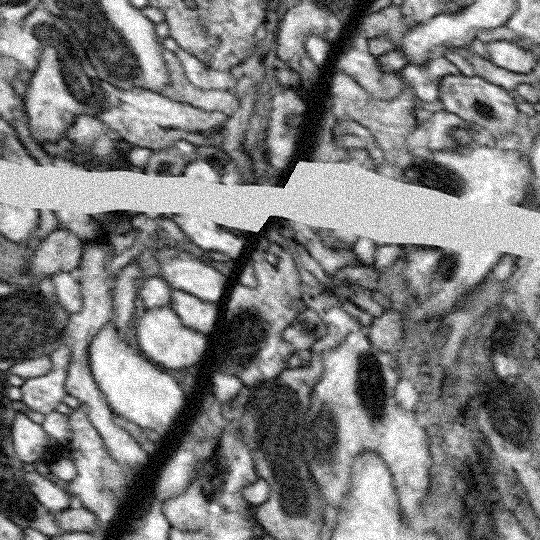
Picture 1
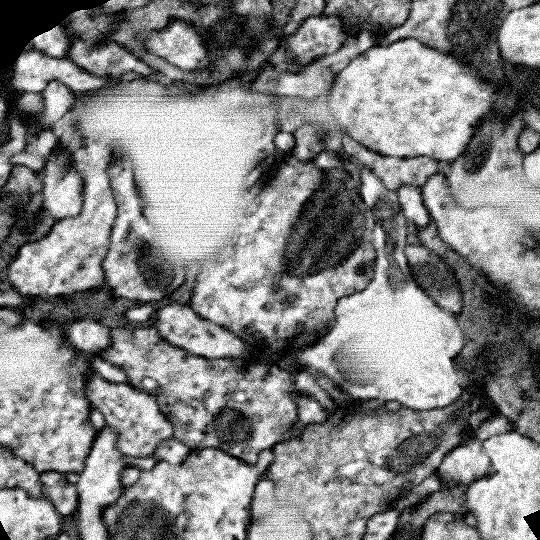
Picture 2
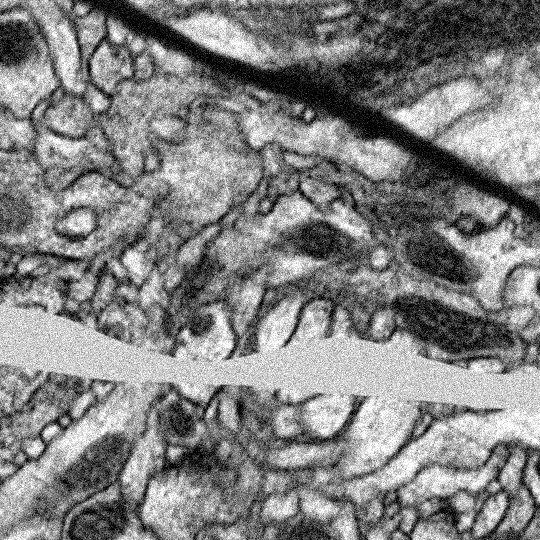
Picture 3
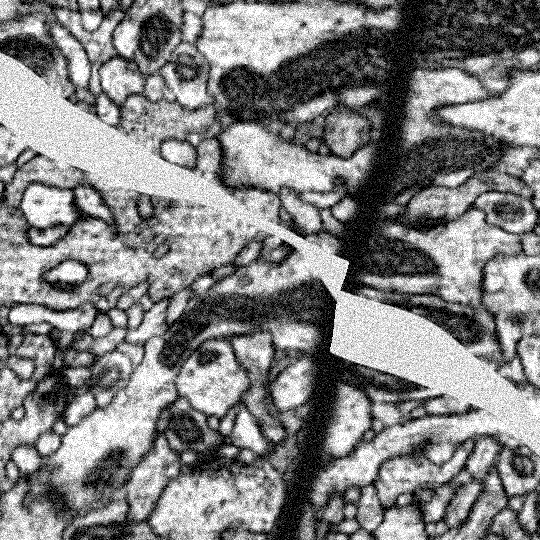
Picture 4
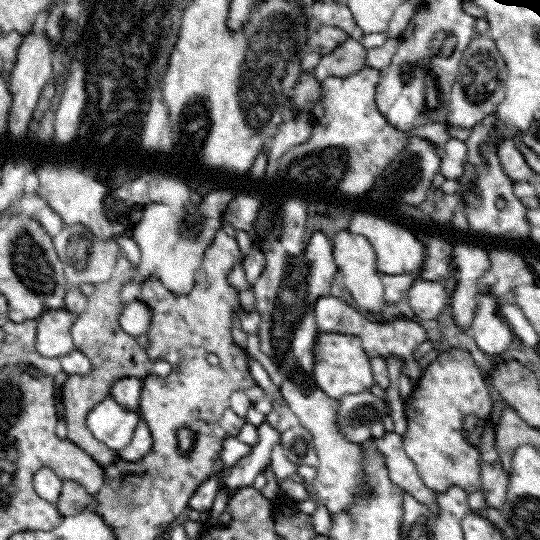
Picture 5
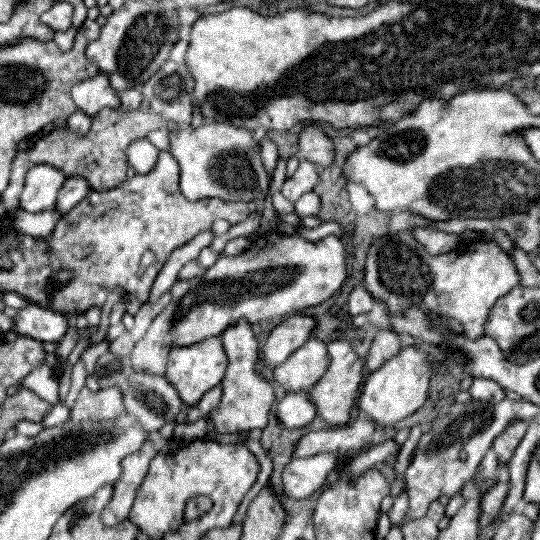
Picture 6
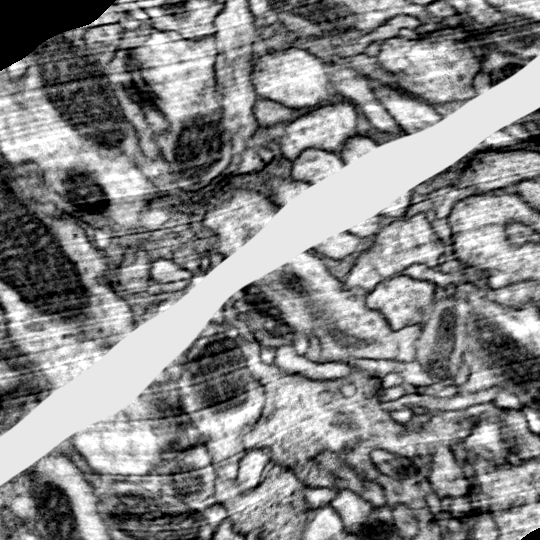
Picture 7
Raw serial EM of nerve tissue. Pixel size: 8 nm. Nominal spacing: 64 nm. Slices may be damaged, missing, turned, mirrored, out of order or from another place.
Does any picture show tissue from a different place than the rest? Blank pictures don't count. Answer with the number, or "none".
2

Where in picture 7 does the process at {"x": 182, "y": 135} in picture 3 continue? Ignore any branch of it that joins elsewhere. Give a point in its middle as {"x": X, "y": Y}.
{"x": 248, "y": 477}

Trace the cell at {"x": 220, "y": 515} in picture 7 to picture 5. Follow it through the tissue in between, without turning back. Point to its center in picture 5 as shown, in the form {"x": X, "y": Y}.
{"x": 75, "y": 300}

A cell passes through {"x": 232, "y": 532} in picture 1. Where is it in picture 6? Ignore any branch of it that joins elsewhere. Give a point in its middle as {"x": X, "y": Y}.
{"x": 465, "y": 284}

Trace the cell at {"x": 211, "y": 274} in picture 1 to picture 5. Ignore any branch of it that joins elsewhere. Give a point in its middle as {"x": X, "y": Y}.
{"x": 368, "y": 290}

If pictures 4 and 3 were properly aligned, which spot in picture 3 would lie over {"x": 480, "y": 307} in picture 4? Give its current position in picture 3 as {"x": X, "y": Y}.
{"x": 495, "y": 314}

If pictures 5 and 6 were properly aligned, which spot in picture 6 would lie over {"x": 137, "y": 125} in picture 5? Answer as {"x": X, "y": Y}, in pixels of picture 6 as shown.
{"x": 374, "y": 93}

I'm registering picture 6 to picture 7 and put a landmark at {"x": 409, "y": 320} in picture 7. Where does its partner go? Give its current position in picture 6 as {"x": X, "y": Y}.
{"x": 172, "y": 367}

